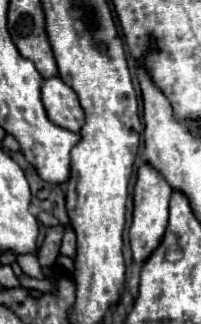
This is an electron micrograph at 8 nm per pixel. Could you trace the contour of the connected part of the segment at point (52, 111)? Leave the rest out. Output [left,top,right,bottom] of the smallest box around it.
[41,76,83,132]

